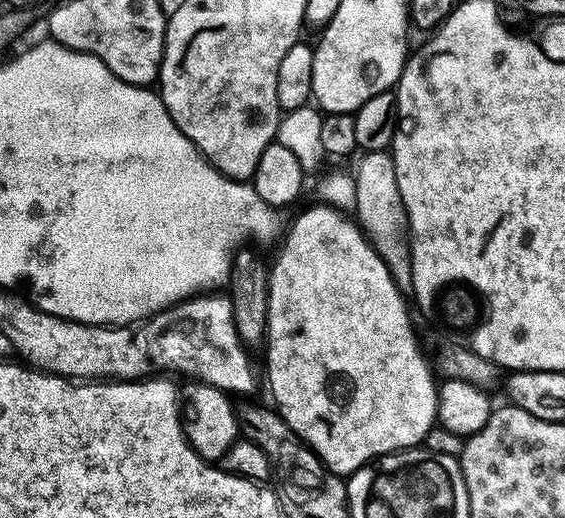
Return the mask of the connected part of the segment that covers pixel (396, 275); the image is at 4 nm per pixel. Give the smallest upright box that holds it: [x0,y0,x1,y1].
[354,150,413,296]

